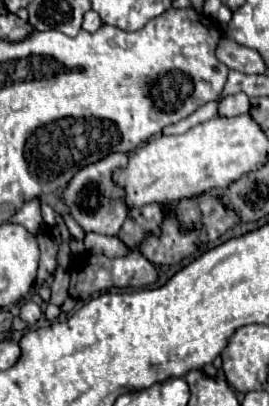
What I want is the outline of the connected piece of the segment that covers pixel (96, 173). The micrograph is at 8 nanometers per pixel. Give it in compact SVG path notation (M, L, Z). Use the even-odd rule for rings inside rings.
M111 153L107 157L103 157L101 161L83 167L69 183L69 187L63 193L63 201L69 207L69 213L75 217L75 221L89 233L99 233L99 235L117 235L125 223L125 217L129 213L129 209L123 203L123 193L121 189L117 189L111 181L111 173L113 169L125 165L127 161L127 153Z

